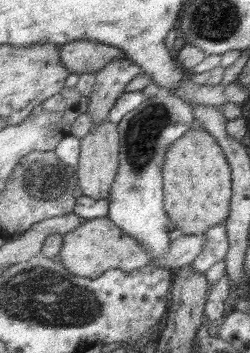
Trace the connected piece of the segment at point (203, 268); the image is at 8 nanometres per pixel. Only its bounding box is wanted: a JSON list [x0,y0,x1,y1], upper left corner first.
[191,220,228,274]

